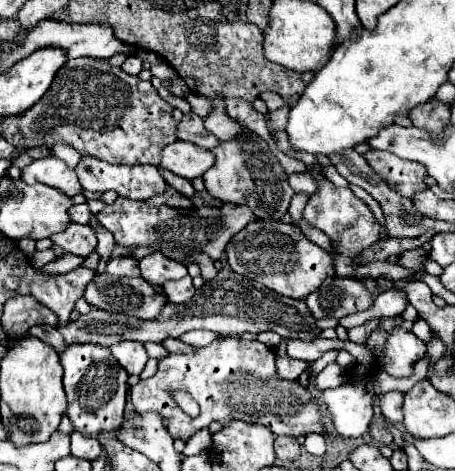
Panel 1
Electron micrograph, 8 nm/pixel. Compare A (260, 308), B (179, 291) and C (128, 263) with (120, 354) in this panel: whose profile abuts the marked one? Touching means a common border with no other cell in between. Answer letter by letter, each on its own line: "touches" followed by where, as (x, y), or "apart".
A: touches (126, 340)
B: apart
C: apart

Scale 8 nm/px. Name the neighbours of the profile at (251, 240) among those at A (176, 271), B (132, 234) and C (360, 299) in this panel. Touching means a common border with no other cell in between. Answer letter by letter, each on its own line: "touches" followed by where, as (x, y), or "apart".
A: apart
B: touches (238, 232)
C: touches (319, 286)

